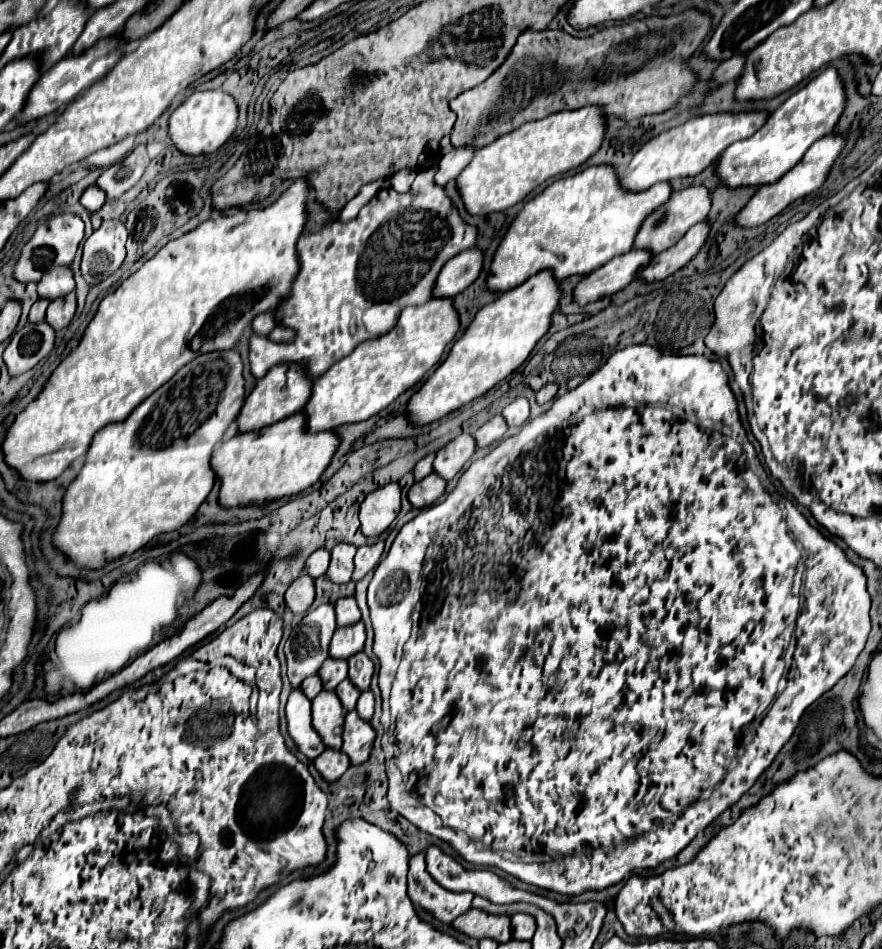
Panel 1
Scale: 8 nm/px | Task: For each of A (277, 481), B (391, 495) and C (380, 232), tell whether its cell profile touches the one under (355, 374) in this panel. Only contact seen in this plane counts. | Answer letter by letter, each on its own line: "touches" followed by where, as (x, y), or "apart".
A: touches (315, 431)
B: apart
C: touches (343, 357)

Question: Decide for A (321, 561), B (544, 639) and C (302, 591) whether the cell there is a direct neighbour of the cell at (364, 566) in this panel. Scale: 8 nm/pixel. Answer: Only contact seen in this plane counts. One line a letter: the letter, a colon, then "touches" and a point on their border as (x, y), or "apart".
A: apart
B: touches (376, 566)
C: apart

